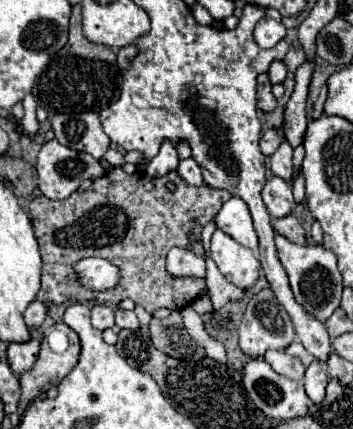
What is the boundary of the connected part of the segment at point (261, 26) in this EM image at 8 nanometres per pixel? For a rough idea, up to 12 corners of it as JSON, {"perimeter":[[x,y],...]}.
{"perimeter":[[265,16],[253,34],[261,48],[273,48],[285,38],[285,26]]}

